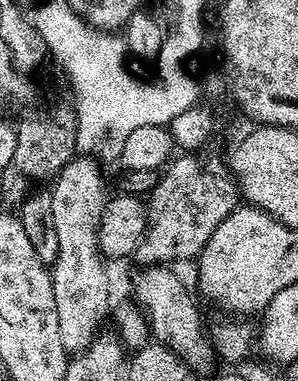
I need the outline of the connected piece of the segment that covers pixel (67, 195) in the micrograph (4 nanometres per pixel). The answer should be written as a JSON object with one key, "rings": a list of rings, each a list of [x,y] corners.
{"rings":[[[77,155],[65,168],[61,168],[51,181],[50,214],[54,214],[54,234],[58,234],[58,254],[50,265],[54,286],[54,306],[58,309],[58,334],[62,334],[62,346],[70,354],[81,352],[98,335],[96,327],[108,308],[108,272],[104,269],[105,257],[100,255],[100,219],[109,193],[104,193],[104,176],[101,165],[90,156]]]}

